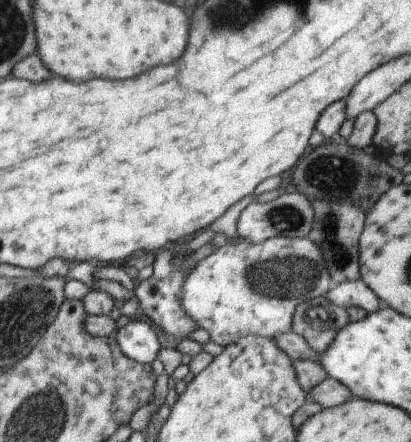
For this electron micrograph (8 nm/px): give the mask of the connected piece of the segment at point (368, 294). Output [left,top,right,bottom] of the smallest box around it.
[325,278,383,314]

